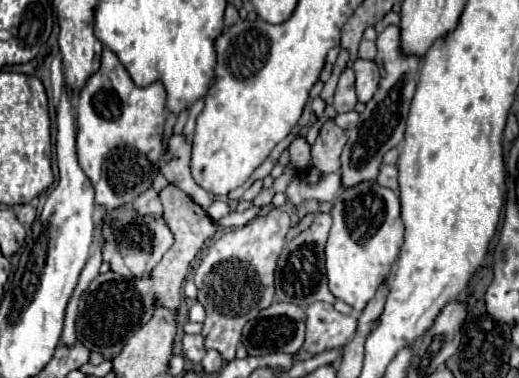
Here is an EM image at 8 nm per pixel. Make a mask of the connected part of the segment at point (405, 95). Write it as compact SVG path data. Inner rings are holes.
M387 26L377 36L377 56L375 62L381 68L381 82L375 96L367 102L367 108L361 114L359 124L349 134L349 140L341 154L341 188L351 188L361 184L363 180L375 180L379 174L379 166L383 164L383 156L387 150L395 148L405 134L405 122L411 106L411 98L415 94L419 66L421 60L415 56L401 56L399 52L399 28Z

